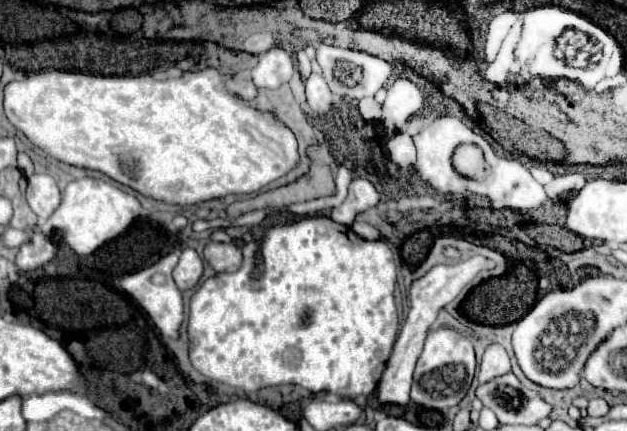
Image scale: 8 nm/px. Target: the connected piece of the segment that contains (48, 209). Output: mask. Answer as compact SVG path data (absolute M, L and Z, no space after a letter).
M31 175L25 197L33 213L41 219L47 219L61 203L57 181L51 175Z

